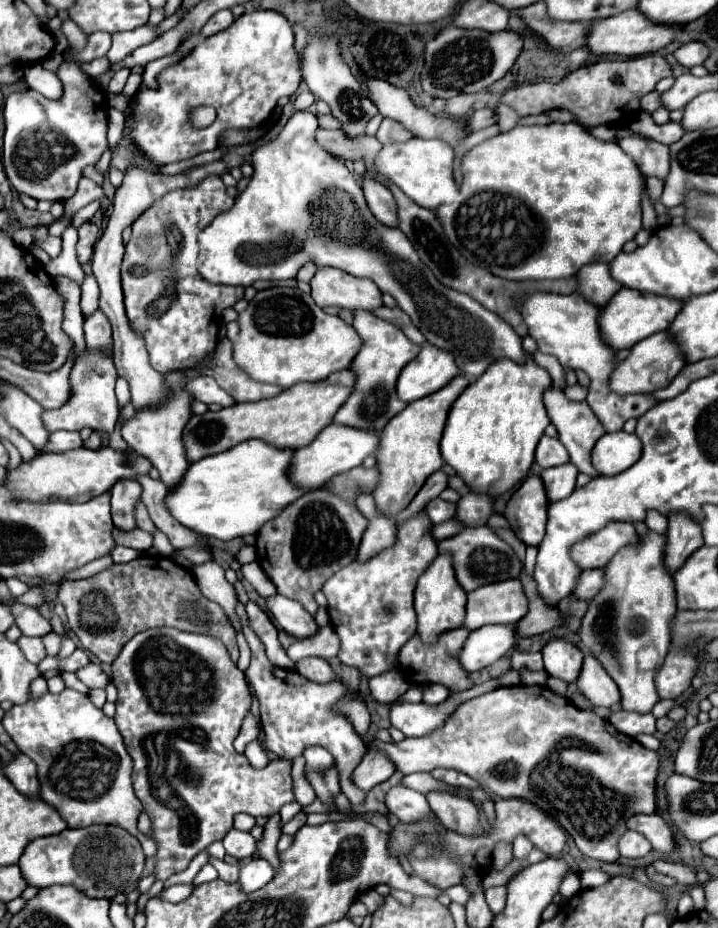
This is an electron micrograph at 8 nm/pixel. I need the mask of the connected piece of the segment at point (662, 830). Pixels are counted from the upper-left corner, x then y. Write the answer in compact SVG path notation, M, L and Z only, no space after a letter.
M641 813L633 815L627 821L627 829L645 835L647 841L653 845L653 849L657 849L661 853L671 853L675 849L671 827L667 823L663 823L663 819L659 815L641 815Z

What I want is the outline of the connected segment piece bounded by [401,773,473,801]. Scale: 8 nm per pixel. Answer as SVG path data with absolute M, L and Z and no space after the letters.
M411 773L411 775L405 775L405 777L401 779L401 785L403 785L403 787L409 787L409 789L413 789L413 791L419 791L419 793L423 793L423 795L427 795L427 793L431 793L431 791L445 791L445 793L457 795L457 797L461 797L461 799L473 801L473 797L471 797L469 791L451 787L451 785L447 785L447 783L443 783L443 781L437 781L437 779L431 777L431 773Z

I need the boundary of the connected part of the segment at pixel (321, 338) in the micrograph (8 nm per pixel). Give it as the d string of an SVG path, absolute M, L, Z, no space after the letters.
M273 287L259 291L247 305L243 313L239 313L239 335L233 347L233 361L237 369L245 371L253 381L261 383L275 383L283 389L293 387L301 381L323 381L335 371L347 369L357 355L357 349L361 347L361 337L357 337L357 331L347 325L341 317L333 317L325 313L321 307L315 305L313 297L309 293L303 293L299 287Z

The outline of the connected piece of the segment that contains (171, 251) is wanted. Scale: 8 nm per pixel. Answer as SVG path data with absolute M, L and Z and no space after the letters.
M207 177L197 187L167 193L133 223L133 235L125 247L121 265L127 319L143 335L153 369L159 373L201 365L219 341L217 317L221 317L223 309L243 299L243 287L217 287L201 281L195 269L199 233L231 205L233 199L227 195L223 181Z

